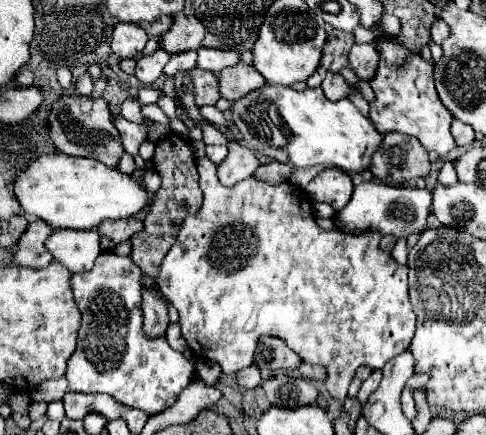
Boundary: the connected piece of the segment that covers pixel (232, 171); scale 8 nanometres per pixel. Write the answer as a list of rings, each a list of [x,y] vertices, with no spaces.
[[[228,140],[228,150],[228,156],[218,166],[218,178],[226,186],[234,186],[236,182],[254,176],[254,172],[262,166],[258,156],[238,140]]]

